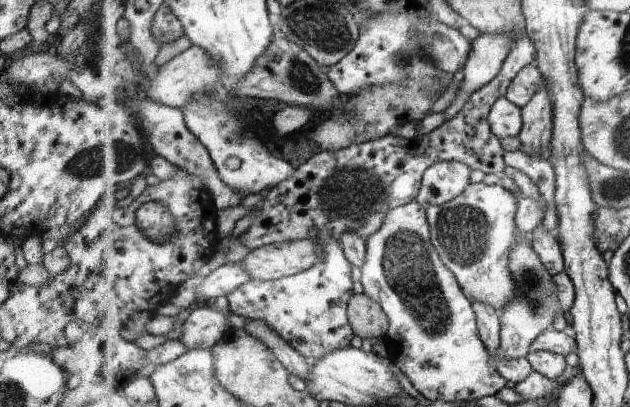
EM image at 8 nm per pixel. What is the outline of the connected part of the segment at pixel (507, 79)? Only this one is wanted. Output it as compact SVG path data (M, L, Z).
M528 34L518 38L511 53L504 62L500 74L487 86L476 92L471 100L462 108L462 112L445 121L444 124L425 136L417 136L414 140L406 140L394 134L381 137L361 144L354 144L349 148L341 150L324 150L312 155L306 162L302 163L292 179L282 182L279 186L268 190L269 196L261 204L261 213L253 218L252 225L240 236L233 238L230 234L221 238L214 237L211 242L211 255L220 251L228 252L228 245L232 239L239 242L249 250L260 249L275 243L287 241L300 241L308 239L312 230L323 231L324 235L331 235L336 241L341 241L342 236L348 231L357 231L360 237L368 239L372 234L381 230L388 212L393 207L405 206L406 203L417 200L423 185L424 174L439 161L461 161L471 170L479 170L484 174L503 172L507 167L504 160L504 146L498 136L492 132L489 115L492 106L503 97L507 97L512 80L516 78L524 68L530 64L536 64L536 48L534 42L529 39Z

